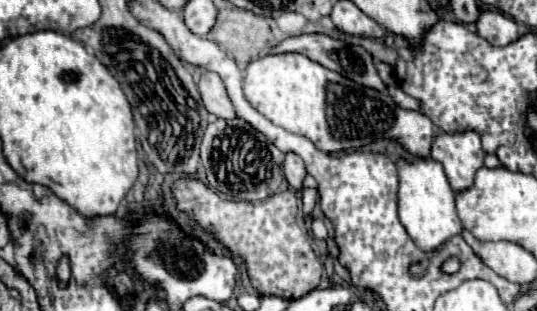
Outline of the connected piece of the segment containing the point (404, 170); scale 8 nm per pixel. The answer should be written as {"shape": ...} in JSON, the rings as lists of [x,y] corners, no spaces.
{"shape":[[[414,159],[410,163],[396,163],[400,187],[398,187],[398,213],[404,229],[424,251],[436,251],[454,235],[462,233],[462,223],[454,207],[454,191],[448,185],[446,173],[440,163],[432,159]]]}

